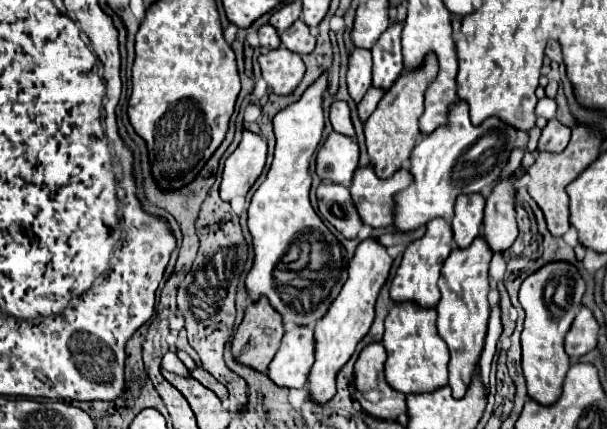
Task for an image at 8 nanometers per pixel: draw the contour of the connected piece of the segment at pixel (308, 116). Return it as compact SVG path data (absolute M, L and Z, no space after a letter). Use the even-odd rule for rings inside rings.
M324 71L300 97L300 101L288 105L280 113L274 115L274 135L276 135L276 151L272 167L266 175L266 181L256 189L250 209L248 209L248 229L252 233L254 243L254 265L246 277L246 289L252 301L256 301L260 295L266 295L282 315L284 325L296 325L306 323L308 327L314 327L318 319L324 317L334 297L340 293L340 285L346 281L346 251L342 249L340 241L330 233L330 229L322 223L322 219L316 215L312 203L310 203L310 187L312 187L312 175L310 175L310 161L312 155L322 139L324 133L324 107L322 99L328 91L328 73ZM298 259L306 259L308 263L304 267L298 267Z

